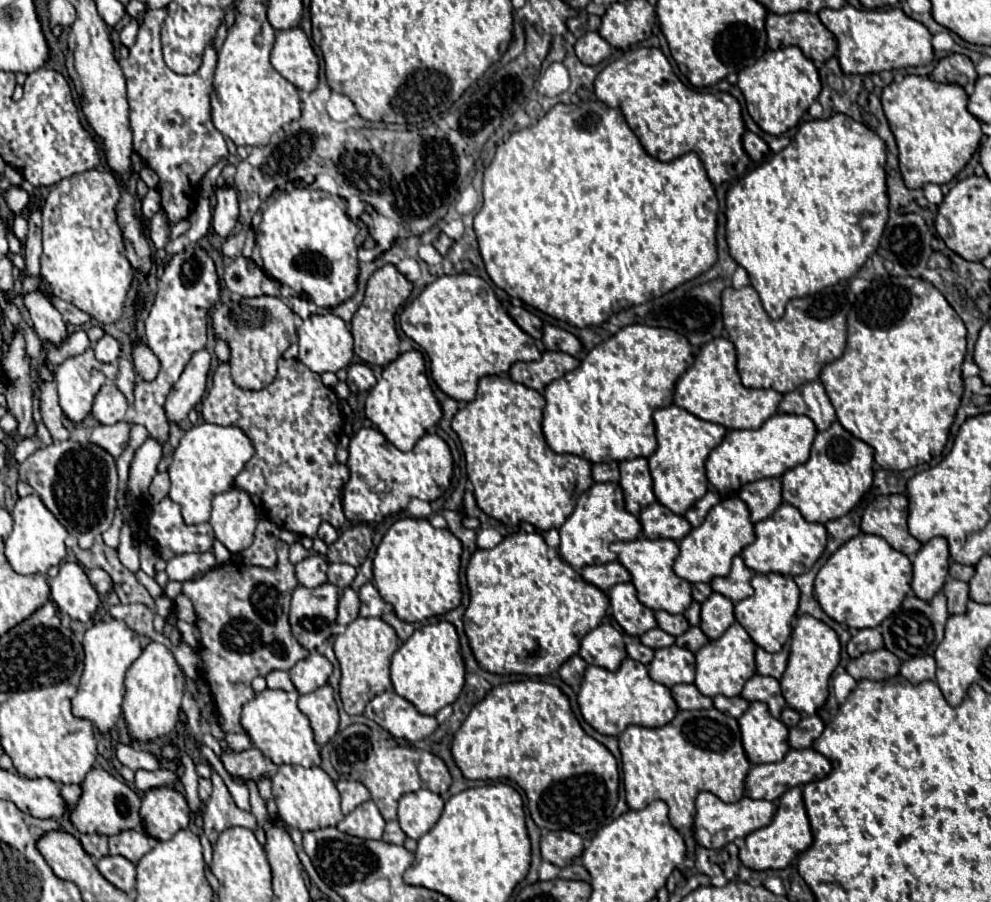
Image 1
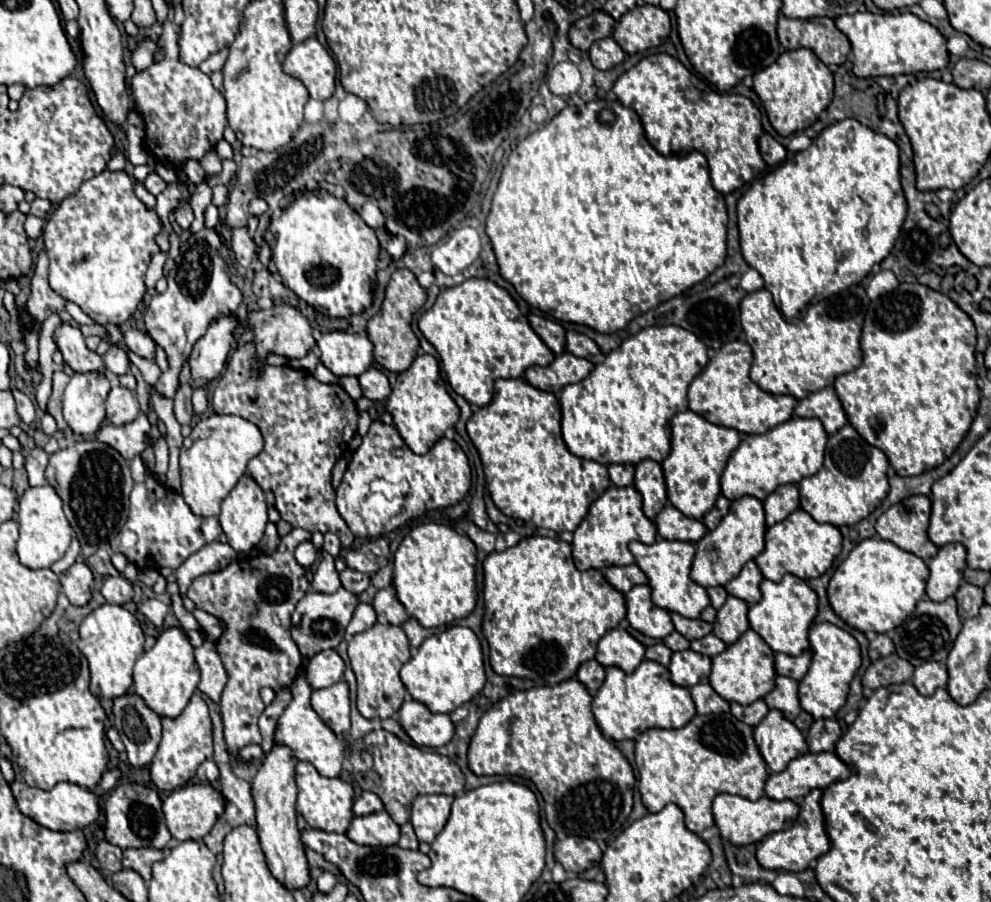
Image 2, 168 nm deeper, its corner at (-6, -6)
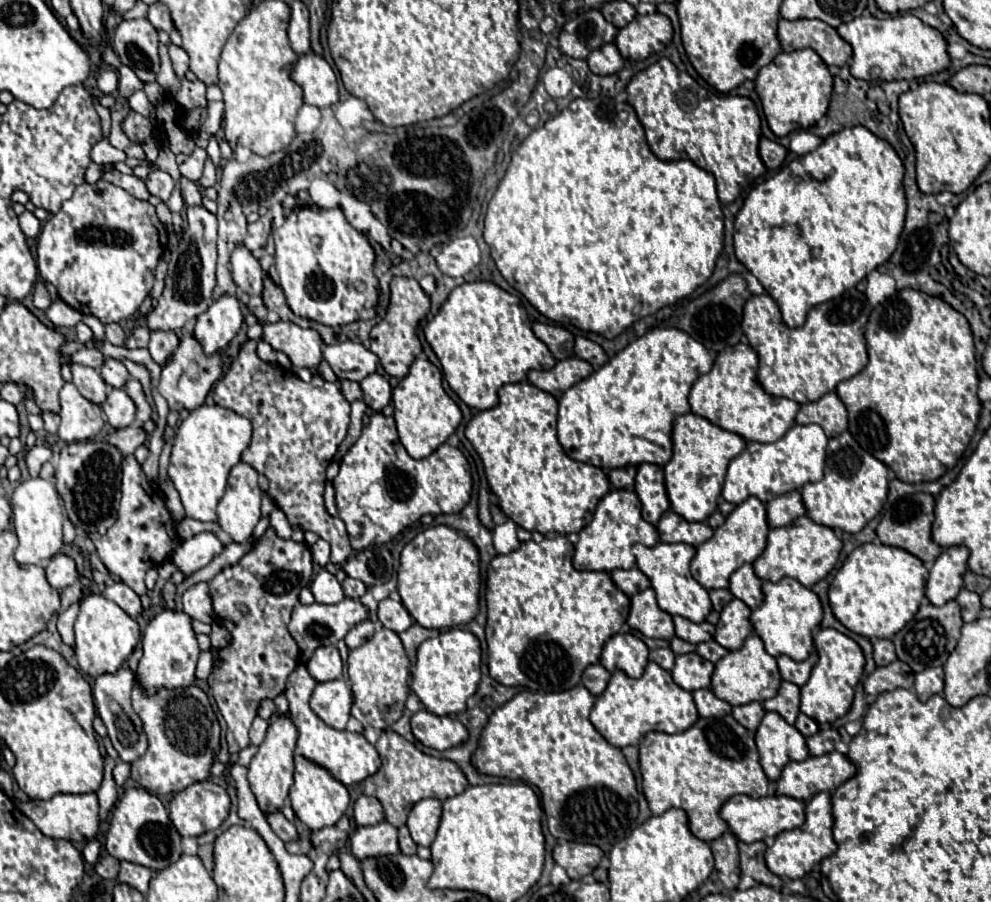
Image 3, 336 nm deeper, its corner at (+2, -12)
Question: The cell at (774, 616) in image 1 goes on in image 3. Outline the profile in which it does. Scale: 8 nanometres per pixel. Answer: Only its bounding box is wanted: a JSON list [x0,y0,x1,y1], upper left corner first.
[751,577,823,661]

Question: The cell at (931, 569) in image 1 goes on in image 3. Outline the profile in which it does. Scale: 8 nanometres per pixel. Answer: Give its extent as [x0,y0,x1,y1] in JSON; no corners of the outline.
[927,547,967,605]

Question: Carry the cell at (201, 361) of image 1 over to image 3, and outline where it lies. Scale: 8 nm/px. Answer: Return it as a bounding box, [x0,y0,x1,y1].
[195,295,243,355]

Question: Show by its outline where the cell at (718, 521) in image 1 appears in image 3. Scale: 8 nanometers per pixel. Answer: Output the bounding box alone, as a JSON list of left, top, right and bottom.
[691,497,769,589]

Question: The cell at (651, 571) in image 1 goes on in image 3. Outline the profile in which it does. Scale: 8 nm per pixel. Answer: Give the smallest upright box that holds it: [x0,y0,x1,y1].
[633,543,713,623]

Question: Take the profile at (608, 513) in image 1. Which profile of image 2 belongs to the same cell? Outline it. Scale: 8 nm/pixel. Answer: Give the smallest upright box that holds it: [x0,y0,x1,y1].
[573,485,657,571]

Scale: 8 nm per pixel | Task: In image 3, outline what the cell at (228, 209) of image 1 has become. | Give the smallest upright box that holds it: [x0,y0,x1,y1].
[231,245,263,297]

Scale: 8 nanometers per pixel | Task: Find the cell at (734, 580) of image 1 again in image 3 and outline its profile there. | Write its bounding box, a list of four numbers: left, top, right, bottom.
[729,563,763,609]

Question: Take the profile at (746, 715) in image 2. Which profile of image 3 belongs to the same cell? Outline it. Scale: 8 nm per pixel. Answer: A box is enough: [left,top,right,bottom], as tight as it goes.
[733,703,765,731]

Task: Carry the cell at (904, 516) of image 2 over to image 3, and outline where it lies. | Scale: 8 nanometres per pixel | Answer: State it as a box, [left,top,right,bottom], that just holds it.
[877,493,941,565]

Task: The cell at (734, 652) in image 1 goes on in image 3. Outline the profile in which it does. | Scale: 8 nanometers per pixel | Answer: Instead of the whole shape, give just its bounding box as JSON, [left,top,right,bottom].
[711,635,781,705]

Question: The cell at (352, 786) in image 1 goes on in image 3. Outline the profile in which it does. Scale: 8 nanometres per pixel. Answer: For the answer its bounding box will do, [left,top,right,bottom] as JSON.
[353,795,385,825]

